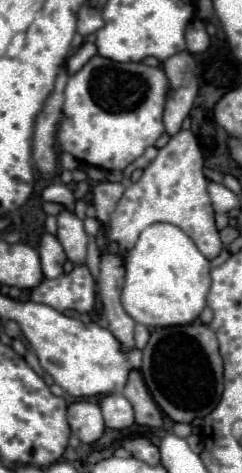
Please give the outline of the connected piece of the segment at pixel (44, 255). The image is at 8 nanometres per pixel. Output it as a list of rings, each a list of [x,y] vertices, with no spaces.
[[[44,233],[44,235],[40,237],[38,253],[40,253],[44,277],[48,277],[48,279],[58,277],[58,275],[62,273],[62,267],[64,267],[64,261],[66,261],[66,253],[64,253],[60,241],[58,241],[54,235]]]

